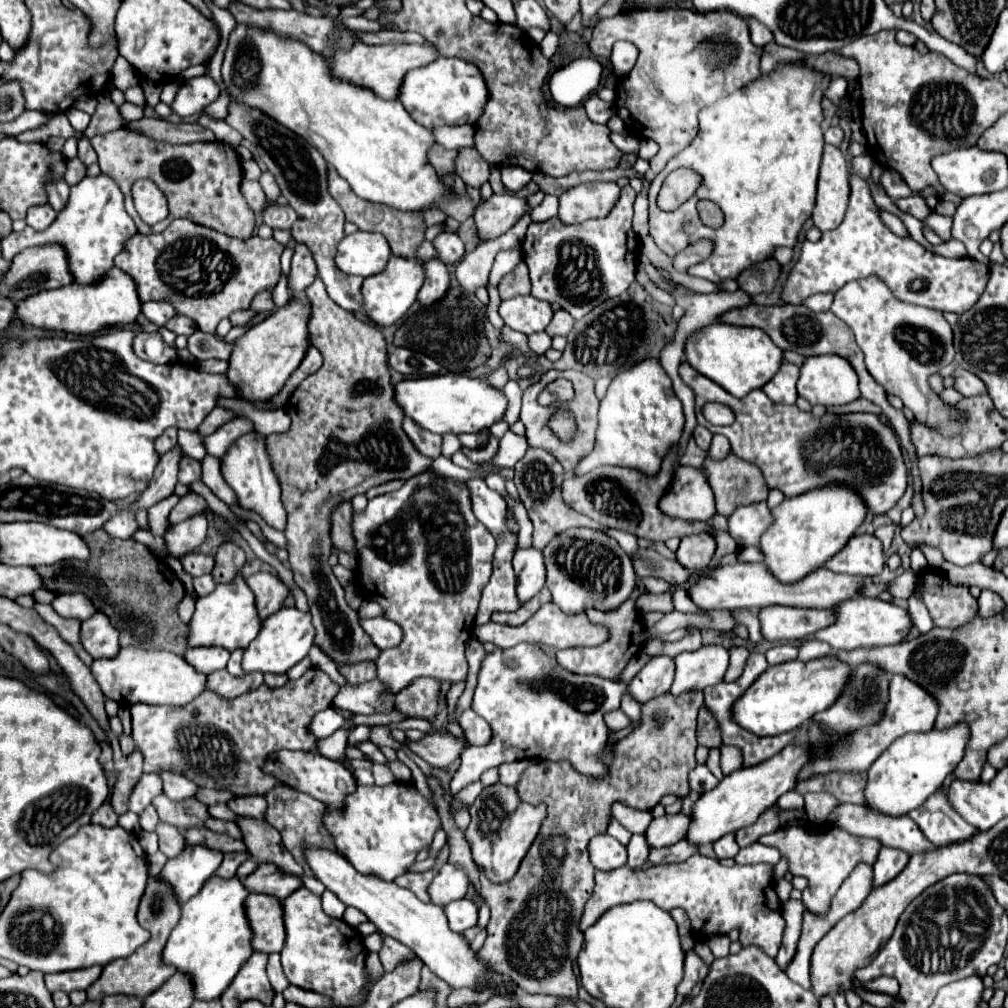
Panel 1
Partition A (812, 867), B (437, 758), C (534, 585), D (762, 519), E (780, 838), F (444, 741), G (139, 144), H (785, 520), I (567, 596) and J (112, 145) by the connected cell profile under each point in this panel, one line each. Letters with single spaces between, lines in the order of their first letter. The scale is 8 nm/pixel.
A E
B F
C
D
G J
H
I

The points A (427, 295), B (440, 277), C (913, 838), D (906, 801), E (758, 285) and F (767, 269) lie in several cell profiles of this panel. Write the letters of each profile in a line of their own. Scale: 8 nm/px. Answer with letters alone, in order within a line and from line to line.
A B
C
D
E F

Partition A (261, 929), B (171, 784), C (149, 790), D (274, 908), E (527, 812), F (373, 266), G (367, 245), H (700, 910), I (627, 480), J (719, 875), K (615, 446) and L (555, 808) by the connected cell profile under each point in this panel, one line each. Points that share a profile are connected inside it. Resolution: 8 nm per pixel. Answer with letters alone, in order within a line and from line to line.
A D
B
C
E
F G
H J
I
K
L

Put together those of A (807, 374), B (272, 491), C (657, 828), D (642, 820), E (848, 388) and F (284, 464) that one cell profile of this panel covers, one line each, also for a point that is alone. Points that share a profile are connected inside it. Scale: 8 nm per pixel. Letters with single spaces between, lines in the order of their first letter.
A E
B
C
D
F

